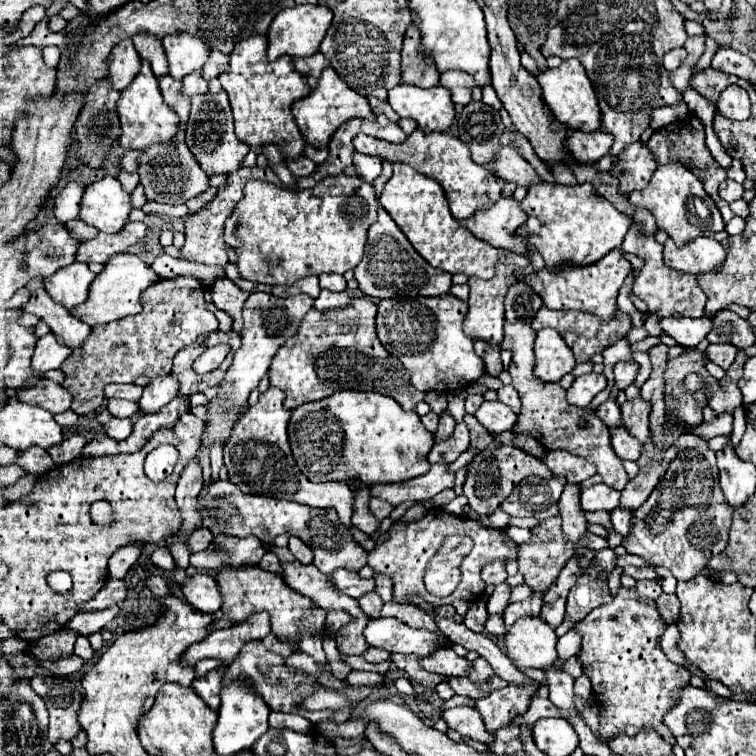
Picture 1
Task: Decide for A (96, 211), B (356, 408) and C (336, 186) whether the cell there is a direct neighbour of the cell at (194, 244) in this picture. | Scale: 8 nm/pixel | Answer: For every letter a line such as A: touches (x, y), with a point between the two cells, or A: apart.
A: apart
B: apart
C: touches (241, 199)

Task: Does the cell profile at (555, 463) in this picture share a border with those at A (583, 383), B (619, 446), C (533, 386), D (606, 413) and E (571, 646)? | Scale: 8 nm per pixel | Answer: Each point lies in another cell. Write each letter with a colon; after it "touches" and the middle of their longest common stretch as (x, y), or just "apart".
A: apart
B: apart
C: touches (576, 455)
D: apart
E: apart

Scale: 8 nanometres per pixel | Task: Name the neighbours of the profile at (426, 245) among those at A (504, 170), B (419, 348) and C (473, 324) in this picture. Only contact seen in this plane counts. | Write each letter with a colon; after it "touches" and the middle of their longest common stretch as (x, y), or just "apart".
A: apart
B: apart
C: touches (487, 279)

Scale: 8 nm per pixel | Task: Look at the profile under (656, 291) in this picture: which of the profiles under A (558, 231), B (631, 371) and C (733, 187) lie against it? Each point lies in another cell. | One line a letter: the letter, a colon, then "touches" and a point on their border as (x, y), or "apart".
A: touches (625, 235)
B: apart
C: apart

